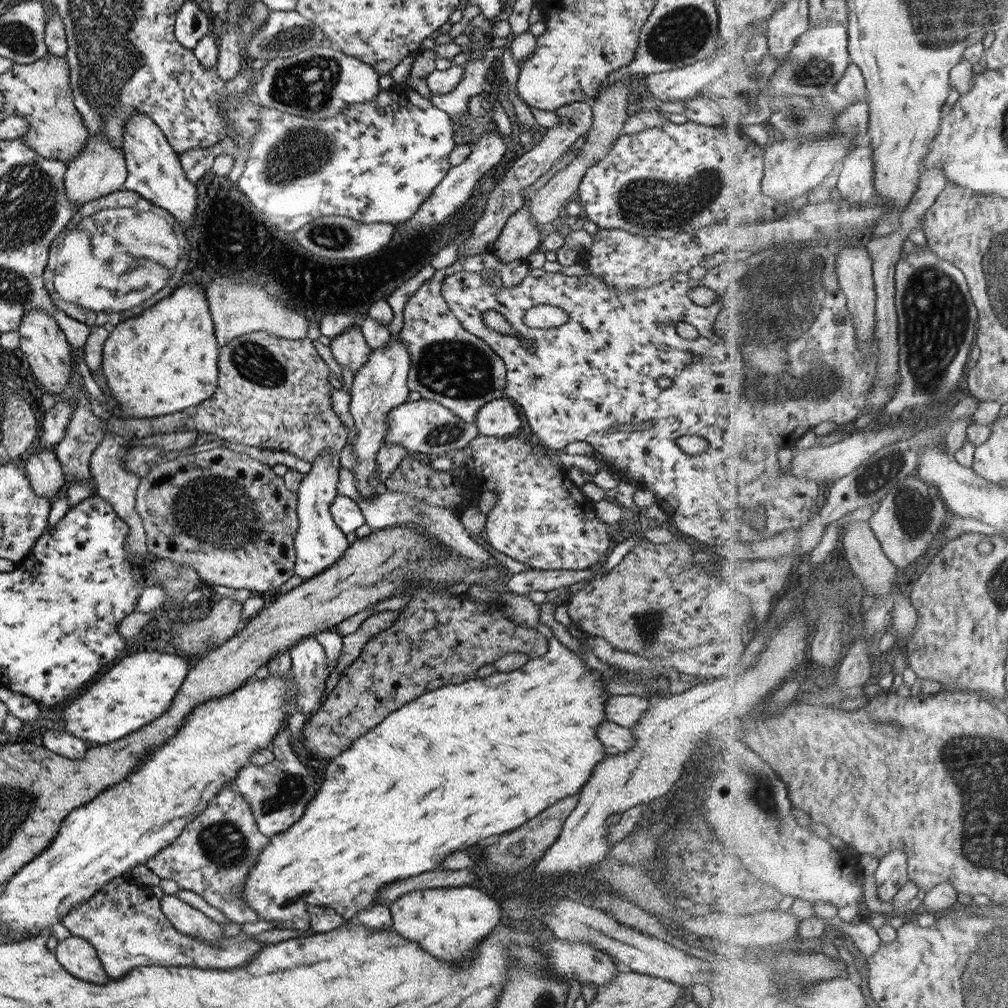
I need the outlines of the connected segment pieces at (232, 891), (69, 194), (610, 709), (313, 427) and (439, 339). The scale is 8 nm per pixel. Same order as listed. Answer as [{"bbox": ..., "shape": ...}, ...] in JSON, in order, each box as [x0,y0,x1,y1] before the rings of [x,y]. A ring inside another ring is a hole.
[{"bbox":[145,782,268,923],"shape":[[[230,782],[208,802],[207,808],[179,833],[171,844],[155,856],[147,858],[145,865],[159,878],[173,880],[179,889],[194,891],[207,904],[214,906],[231,923],[248,923],[259,920],[240,897],[245,875],[256,863],[259,851],[268,843],[256,827],[250,806],[238,793],[229,791]]]},{"bbox":[63,135,126,203],"shape":[[[88,135],[79,154],[66,166],[63,178],[63,193],[68,201],[83,203],[119,191],[124,184],[126,170],[123,155],[114,147],[105,135]]]},{"bbox":[605,695,650,729],"shape":[[[635,695],[609,696],[605,699],[605,720],[630,729],[650,706],[650,702]]]},{"bbox":[189,331,348,469],"shape":[[[263,331],[242,334],[219,347],[217,368],[215,390],[209,398],[195,405],[195,413],[189,419],[191,428],[199,433],[215,434],[230,443],[263,450],[283,450],[310,464],[319,453],[325,451],[339,469],[338,454],[346,443],[348,430],[332,409],[330,385],[327,382],[330,370],[307,337],[287,340]]]},{"bbox":[397,250,530,423],"shape":[[[491,250],[457,257],[450,266],[435,269],[431,278],[423,281],[409,297],[403,307],[403,326],[397,334],[409,353],[407,388],[419,392],[421,399],[438,402],[467,423],[473,422],[477,410],[486,402],[505,398],[505,367],[486,342],[461,327],[440,295],[440,284],[447,275],[459,271],[477,273],[485,268],[498,272],[503,286],[512,287],[523,280],[530,266],[524,259],[501,262]]]}]

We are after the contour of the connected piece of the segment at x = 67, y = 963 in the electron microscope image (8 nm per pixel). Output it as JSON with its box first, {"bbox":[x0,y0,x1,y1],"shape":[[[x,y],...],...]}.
{"bbox":[53,934,107,982],"shape":[[[70,934],[57,942],[53,955],[71,976],[85,982],[107,982],[94,948],[83,938]]]}

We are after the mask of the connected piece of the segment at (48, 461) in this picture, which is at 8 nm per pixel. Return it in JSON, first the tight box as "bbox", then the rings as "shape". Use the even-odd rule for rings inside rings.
{"bbox":[21,450,65,498],"shape":[[[42,450],[26,455],[21,467],[37,496],[50,498],[65,484],[64,474],[54,451]]]}

